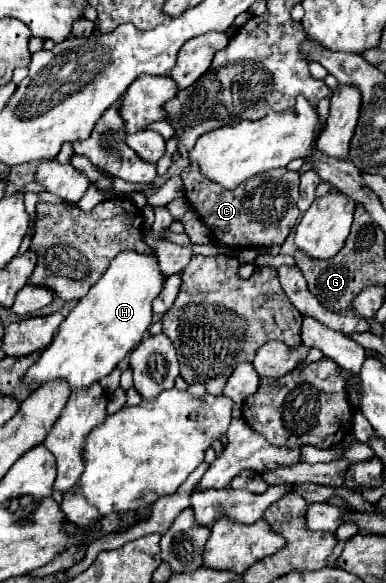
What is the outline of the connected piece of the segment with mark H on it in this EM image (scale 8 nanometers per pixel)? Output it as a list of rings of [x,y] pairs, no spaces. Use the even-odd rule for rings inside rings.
[[[136,250],[120,252],[106,274],[88,290],[76,308],[64,318],[52,344],[40,360],[30,366],[24,382],[52,382],[66,378],[72,390],[88,388],[92,382],[108,376],[118,362],[140,344],[152,322],[152,300],[162,292],[166,276],[160,272],[158,258]]]

